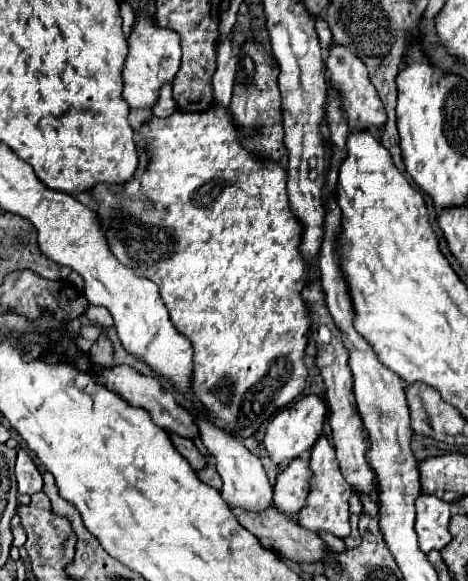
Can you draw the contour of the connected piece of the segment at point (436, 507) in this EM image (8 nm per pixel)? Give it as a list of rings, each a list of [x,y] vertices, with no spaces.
[[[421,494],[415,506],[417,506],[415,530],[419,534],[419,548],[425,554],[429,550],[441,550],[451,540],[451,534],[447,530],[451,518],[449,504],[439,500],[437,496]]]

